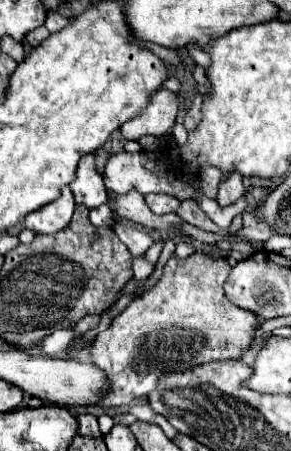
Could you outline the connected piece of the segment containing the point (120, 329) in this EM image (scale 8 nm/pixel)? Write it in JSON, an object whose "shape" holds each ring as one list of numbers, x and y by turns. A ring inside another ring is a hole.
{"shape":[[196,251,184,259,170,257,170,261,164,267,162,279,142,297,134,299,112,321,112,325,106,331,98,333,88,345,92,365,104,371,112,385,110,391,100,399,98,403,100,407,110,409,116,405,128,405,140,397,146,397,152,389,156,389,160,379,166,379,172,373,188,371,212,361,240,359,250,349,258,317,246,309,238,309,234,303,228,301,228,297,224,297,222,285,226,283,228,275,230,275,230,265,220,251,216,253]]}

